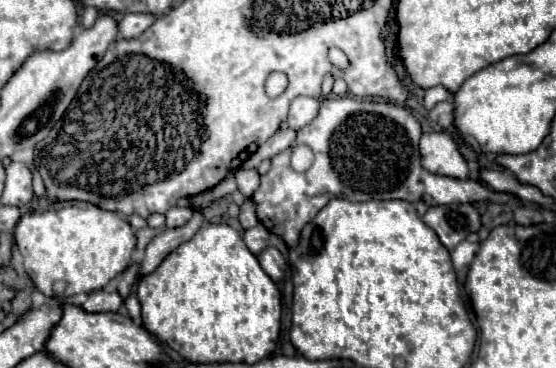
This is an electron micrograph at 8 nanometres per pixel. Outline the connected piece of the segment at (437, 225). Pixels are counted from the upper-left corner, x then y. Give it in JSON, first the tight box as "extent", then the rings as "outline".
{"extent":[422,204,480,250],"outline":[[[472,204],[430,206],[422,220],[438,234],[448,250],[454,250],[470,232],[480,228],[480,216]]]}

